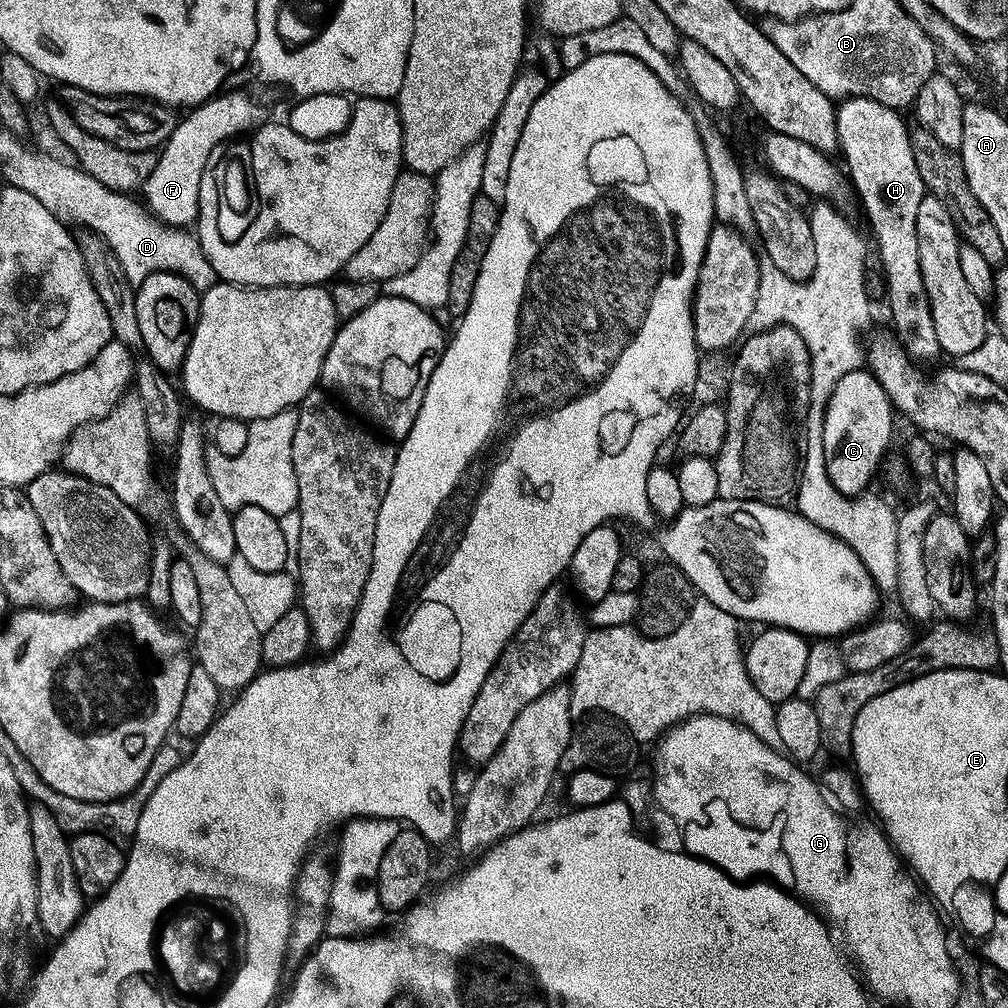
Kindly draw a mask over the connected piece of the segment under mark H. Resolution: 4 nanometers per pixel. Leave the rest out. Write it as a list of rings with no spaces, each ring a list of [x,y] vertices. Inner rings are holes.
[[[854,96],[845,99],[836,109],[836,137],[842,152],[844,148],[844,160],[848,163],[848,166],[846,165],[847,175],[851,179],[852,185],[855,188],[855,194],[858,197],[862,208],[864,204],[864,212],[868,215],[868,224],[872,227],[873,234],[876,235],[876,248],[880,251],[880,264],[884,267],[884,280],[888,283],[888,308],[892,311],[891,331],[894,333],[896,339],[900,341],[900,345],[908,351],[909,357],[911,357],[913,361],[924,362],[920,360],[928,360],[932,355],[937,355],[940,347],[938,338],[934,334],[934,320],[930,314],[928,295],[926,294],[926,288],[922,282],[920,263],[918,262],[918,206],[922,203],[922,198],[926,195],[926,189],[924,186],[924,179],[920,176],[920,167],[914,162],[914,150],[912,149],[912,137],[910,135],[909,127],[904,126],[904,120],[900,116],[903,115],[901,115],[897,109],[886,106],[882,102],[872,100],[868,96]]]

